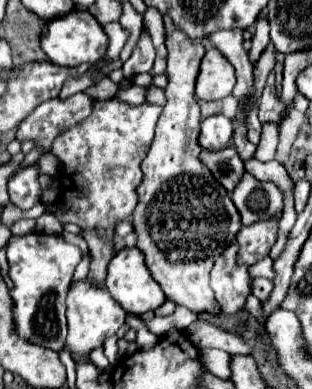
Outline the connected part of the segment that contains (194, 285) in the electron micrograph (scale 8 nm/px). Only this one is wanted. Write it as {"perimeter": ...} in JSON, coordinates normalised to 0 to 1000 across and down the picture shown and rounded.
{"perimeter":[[[526,41],[526,72],[538,123],[532,272],[506,308],[481,391],[455,416],[462,463],[436,483],[442,524],[423,550],[423,576],[468,684],[532,751],[532,766],[628,807],[705,802],[673,740],[673,694],[692,658],[756,612],[776,576],[731,494],[635,406],[647,386],[635,370],[641,272],[622,247],[622,216],[660,118],[647,103],[615,108],[609,93],[558,72],[545,41]]]}

